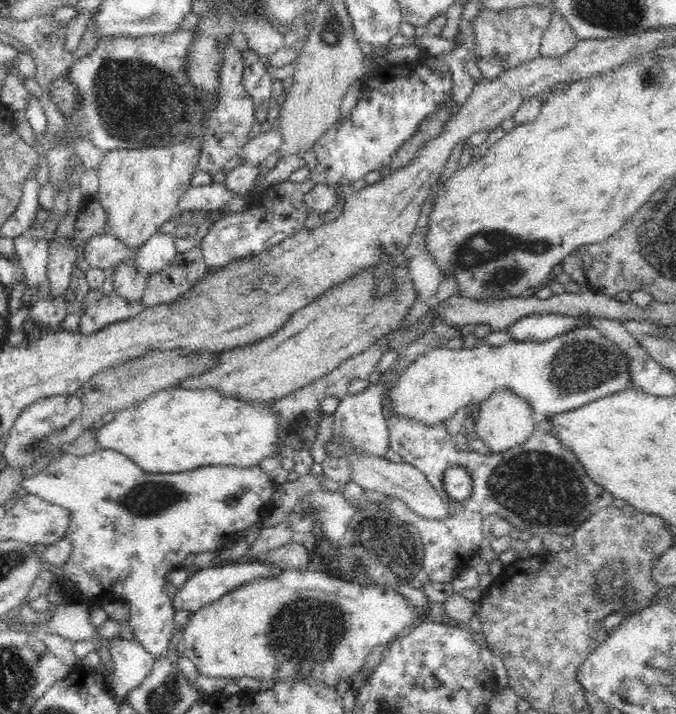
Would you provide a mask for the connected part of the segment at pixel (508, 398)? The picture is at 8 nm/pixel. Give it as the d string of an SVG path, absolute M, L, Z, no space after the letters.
M509 388L494 390L492 396L481 402L479 415L471 421L473 437L484 441L491 453L502 453L525 444L535 431L537 423L532 419L534 410Z

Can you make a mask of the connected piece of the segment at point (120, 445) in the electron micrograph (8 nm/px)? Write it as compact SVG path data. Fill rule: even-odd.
M171 387L166 390L158 390L158 392L152 394L135 402L132 406L126 407L124 410L115 413L114 419L109 423L104 423L102 428L99 428L97 433L98 447L102 450L116 450L118 453L122 453L124 457L128 457L130 461L134 461L140 469L148 473L167 474L178 473L198 469L206 466L232 466L236 468L247 468L248 466L259 465L262 460L267 458L276 457L276 444L278 444L278 424L277 414L269 408L272 400L267 402L248 402L247 400L240 400L233 396L224 396L217 390L211 388L196 388L196 390L186 390L185 388Z

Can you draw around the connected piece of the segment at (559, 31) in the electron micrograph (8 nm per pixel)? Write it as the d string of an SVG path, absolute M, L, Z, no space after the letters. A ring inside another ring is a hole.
M554 14L548 30L542 36L540 57L558 58L572 50L578 41L570 24L560 14Z

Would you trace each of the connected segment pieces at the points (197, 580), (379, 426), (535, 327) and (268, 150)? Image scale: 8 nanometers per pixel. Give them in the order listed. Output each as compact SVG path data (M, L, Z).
M238 563L236 565L221 565L220 567L200 569L186 580L186 583L178 589L177 594L171 601L174 610L189 610L193 613L200 607L222 598L223 594L233 591L237 586L248 584L248 582L256 582L256 580L260 580L260 578L274 578L274 576L280 574L280 571L282 571L282 569L276 569L276 567L272 565L259 563Z
M386 371L377 382L356 394L348 393L340 402L333 413L334 436L326 444L327 457L346 458L346 450L364 450L368 457L389 457L389 429L386 422L385 411L382 410L382 397L385 396L385 384L395 379L391 371Z
M529 314L519 318L507 333L514 341L544 342L576 327L592 327L587 320L559 314Z
M272 128L266 132L260 132L240 147L237 152L242 163L260 165L268 156L276 153L282 144L282 135L279 130Z

